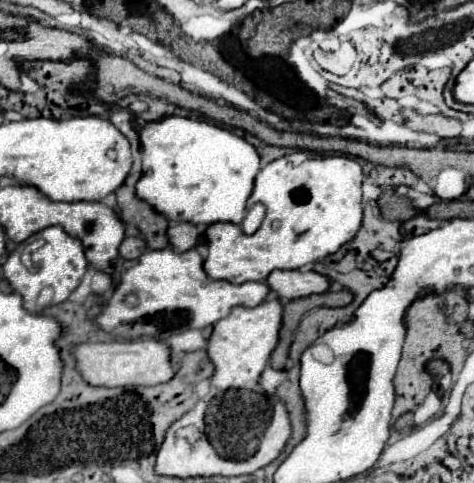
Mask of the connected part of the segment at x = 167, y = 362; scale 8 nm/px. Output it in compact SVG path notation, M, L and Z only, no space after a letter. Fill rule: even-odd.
M153 338L125 342L83 342L75 348L75 358L83 380L91 386L155 386L169 382L175 376L175 366L171 364L171 348L165 342Z

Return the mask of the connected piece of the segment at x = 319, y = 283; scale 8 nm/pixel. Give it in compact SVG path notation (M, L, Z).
M273 270L267 284L285 300L297 300L329 290L331 280L315 270Z

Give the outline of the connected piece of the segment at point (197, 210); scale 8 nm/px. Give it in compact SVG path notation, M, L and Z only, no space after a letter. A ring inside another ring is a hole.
M167 116L143 126L137 124L135 130L139 132L143 156L143 176L137 182L139 198L175 224L241 224L261 166L261 156L247 140L213 122L181 116Z

